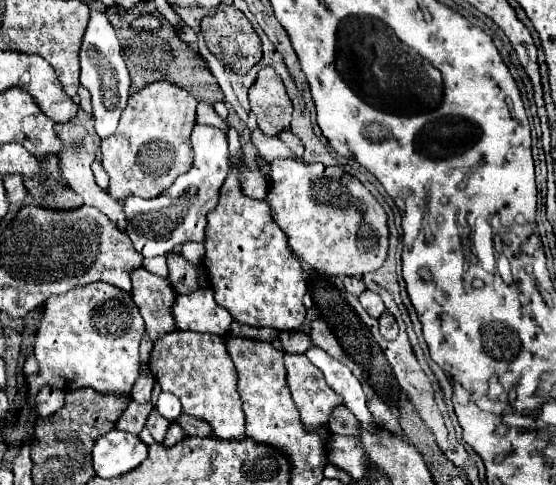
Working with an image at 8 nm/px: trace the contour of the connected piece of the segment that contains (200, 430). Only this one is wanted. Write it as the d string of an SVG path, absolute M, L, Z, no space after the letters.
M182 414L176 424L182 426L182 430L186 432L186 436L212 436L212 430L210 430L210 424L208 422L202 422L198 418L192 418L188 414Z

